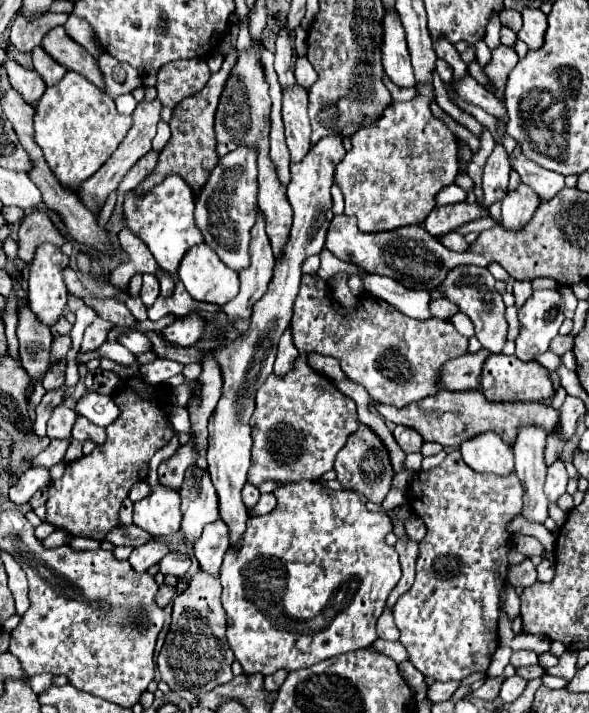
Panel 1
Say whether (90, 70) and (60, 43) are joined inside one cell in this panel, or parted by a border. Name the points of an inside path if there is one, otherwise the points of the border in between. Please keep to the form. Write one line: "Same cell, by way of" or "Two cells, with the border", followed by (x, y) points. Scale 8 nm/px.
Same cell, by way of (76, 56)

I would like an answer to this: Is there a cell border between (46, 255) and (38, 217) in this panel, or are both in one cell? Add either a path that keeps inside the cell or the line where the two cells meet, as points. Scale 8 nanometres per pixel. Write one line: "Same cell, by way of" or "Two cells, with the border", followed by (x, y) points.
Two cells, with the border (28, 263), (32, 261), (32, 259), (35, 259), (35, 254), (37, 253), (37, 250), (43, 244), (53, 245), (61, 249)

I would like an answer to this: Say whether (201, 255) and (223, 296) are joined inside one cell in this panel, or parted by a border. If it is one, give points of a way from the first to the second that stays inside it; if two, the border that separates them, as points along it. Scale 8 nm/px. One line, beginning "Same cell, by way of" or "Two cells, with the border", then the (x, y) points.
Same cell, by way of (222, 291)

